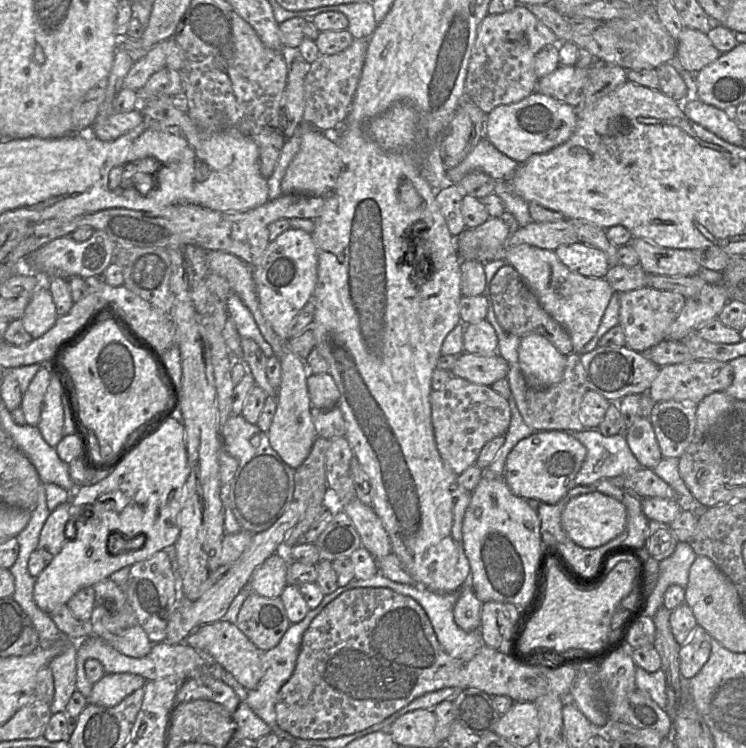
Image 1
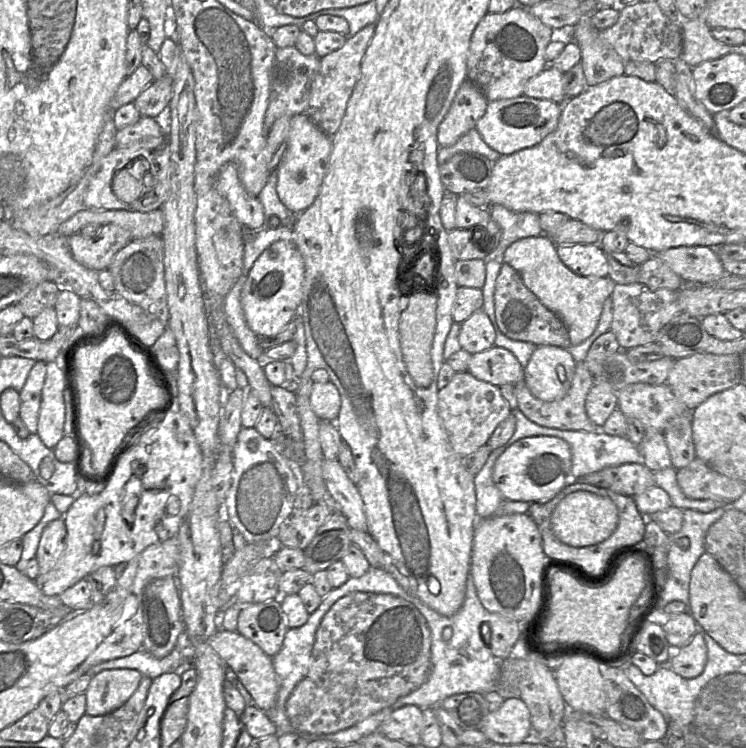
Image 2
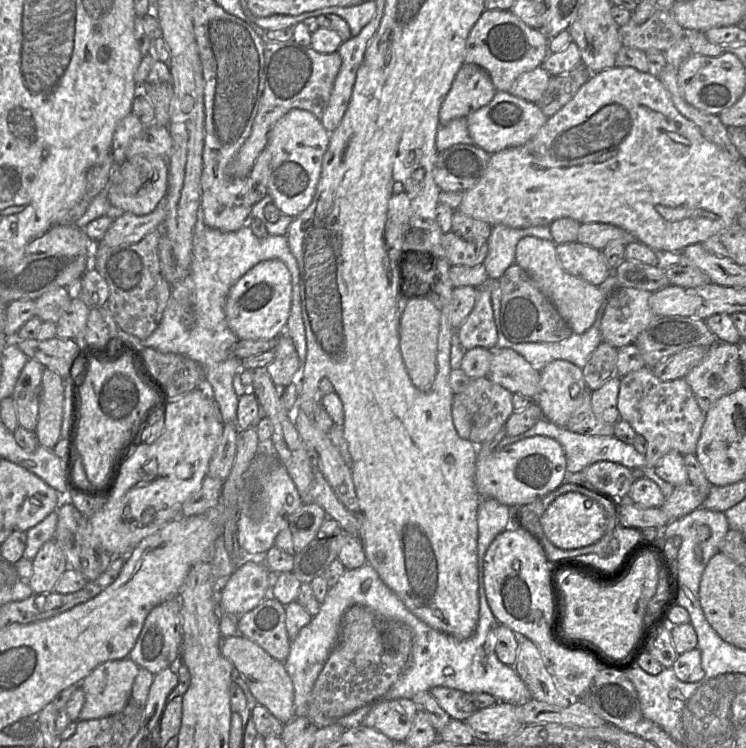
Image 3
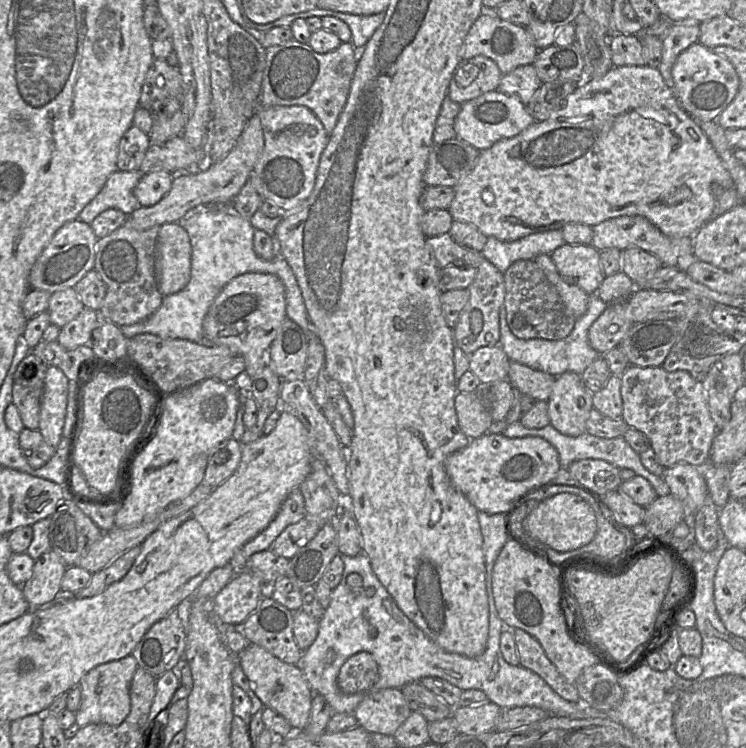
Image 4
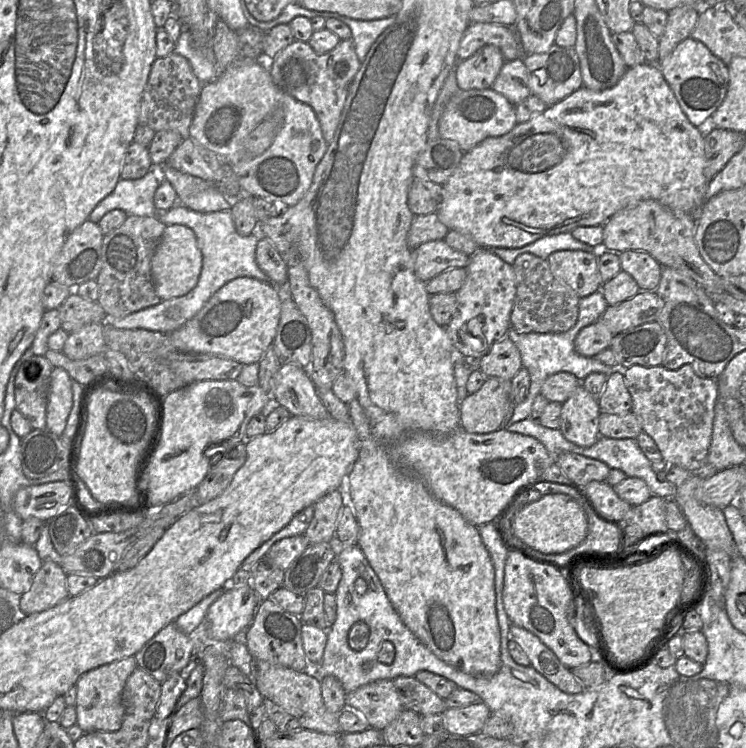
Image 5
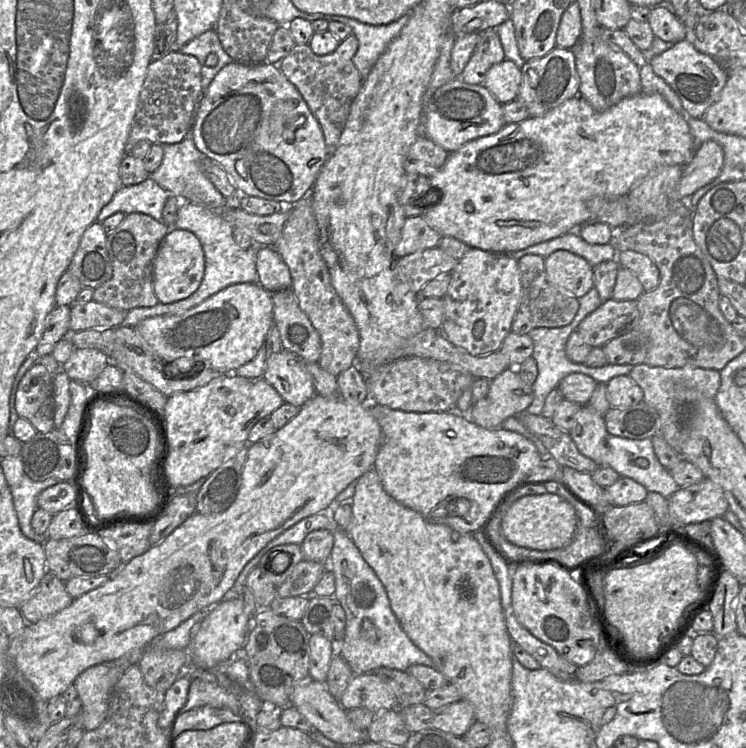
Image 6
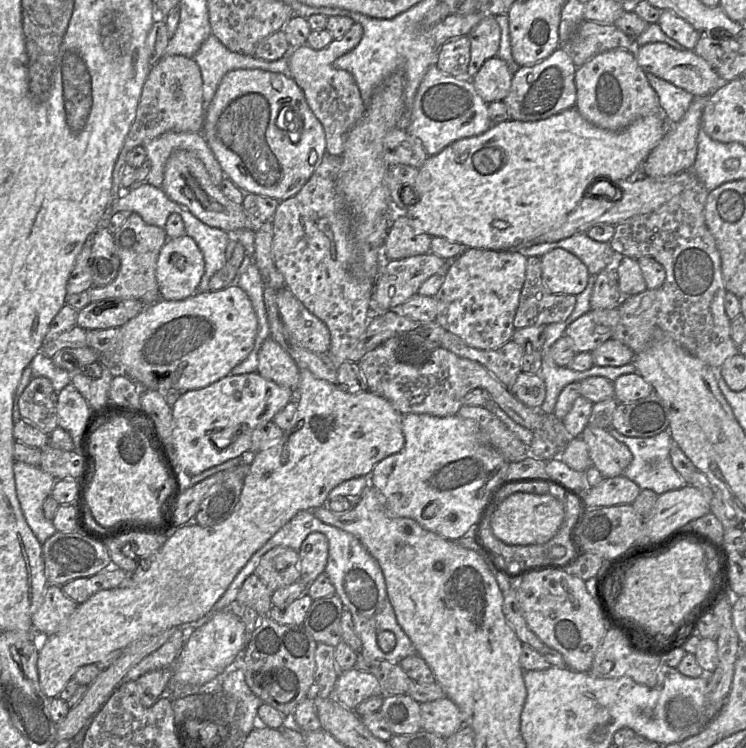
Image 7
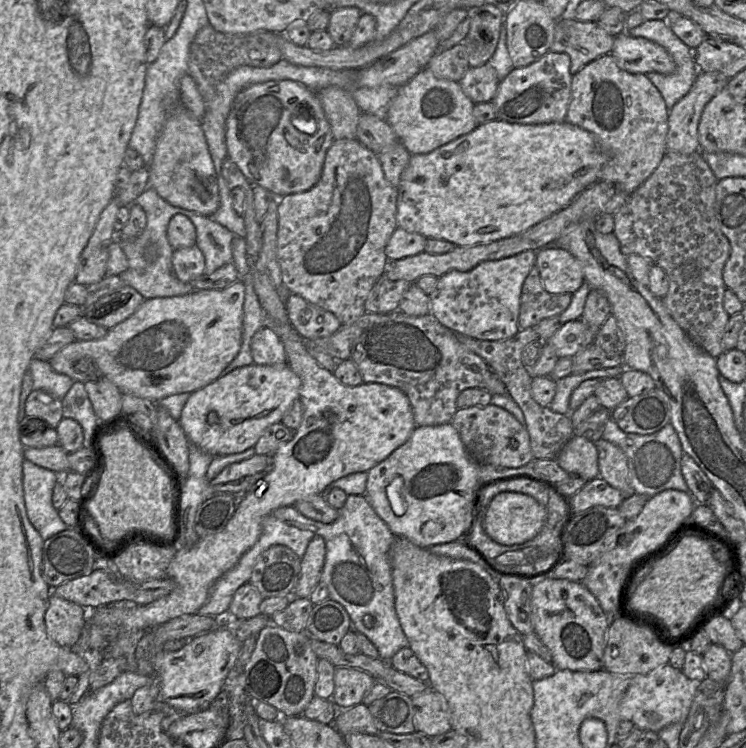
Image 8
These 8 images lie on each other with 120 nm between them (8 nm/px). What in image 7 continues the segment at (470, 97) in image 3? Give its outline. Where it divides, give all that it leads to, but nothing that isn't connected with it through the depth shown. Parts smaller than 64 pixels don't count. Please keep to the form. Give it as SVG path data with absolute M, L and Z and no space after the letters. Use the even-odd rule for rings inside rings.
M486 16L468 34L471 57L467 77L474 77L486 60L496 57L500 47L501 30L495 16Z

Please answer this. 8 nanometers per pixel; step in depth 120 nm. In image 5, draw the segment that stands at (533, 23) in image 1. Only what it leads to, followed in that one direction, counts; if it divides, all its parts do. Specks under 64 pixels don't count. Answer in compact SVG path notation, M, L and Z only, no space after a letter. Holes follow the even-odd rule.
M470 23L458 49L458 59L465 60L485 45L498 47L505 61L523 59L523 49L513 27L493 23Z

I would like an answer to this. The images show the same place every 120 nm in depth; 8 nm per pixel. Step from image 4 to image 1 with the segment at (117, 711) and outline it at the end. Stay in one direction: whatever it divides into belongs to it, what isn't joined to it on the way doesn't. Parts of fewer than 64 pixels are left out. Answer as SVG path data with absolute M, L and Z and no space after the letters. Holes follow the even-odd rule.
M108 673L93 684L89 704L103 707L118 705L124 698L144 686L146 680L136 674Z

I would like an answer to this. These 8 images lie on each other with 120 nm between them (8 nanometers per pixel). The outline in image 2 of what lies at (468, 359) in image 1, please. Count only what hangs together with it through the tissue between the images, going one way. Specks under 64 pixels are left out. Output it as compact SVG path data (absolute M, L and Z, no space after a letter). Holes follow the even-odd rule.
M496 345L471 354L467 372L495 386L515 385L524 380L524 368L509 350Z

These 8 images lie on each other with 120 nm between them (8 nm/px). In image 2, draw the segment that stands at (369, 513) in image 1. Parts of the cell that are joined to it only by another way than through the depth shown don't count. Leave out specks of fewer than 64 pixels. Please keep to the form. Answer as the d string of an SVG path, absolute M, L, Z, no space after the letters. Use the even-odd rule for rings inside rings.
M324 459L322 475L337 511L347 520L350 529L367 532L364 504L356 485L349 479L338 459Z

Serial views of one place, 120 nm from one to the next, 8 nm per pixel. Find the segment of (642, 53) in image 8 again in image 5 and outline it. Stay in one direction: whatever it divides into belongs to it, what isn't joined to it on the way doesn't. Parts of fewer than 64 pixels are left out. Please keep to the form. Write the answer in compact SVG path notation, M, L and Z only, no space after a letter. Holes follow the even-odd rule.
M686 38L658 67L694 126L700 126L722 104L728 90L729 67L699 40Z

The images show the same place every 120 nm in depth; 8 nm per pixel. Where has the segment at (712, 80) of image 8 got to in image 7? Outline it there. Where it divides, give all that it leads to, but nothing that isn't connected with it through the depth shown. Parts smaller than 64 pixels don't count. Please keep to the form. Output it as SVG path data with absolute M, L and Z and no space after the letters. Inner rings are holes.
M696 96L679 122L668 130L642 165L643 176L658 177L691 169L697 155L697 135L708 97Z

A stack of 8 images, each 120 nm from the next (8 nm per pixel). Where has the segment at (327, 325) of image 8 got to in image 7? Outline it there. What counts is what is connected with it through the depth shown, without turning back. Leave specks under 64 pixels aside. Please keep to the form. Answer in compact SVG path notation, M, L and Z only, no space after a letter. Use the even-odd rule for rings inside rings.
M289 288L278 290L277 306L286 330L300 346L315 353L329 351L331 336L327 325L313 315Z

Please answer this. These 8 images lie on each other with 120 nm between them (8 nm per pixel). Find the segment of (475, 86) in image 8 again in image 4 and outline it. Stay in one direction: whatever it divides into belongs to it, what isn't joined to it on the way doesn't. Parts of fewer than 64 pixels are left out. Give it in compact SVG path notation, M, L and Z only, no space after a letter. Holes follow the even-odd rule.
M530 64L519 66L502 75L498 90L526 106L542 84L535 67Z

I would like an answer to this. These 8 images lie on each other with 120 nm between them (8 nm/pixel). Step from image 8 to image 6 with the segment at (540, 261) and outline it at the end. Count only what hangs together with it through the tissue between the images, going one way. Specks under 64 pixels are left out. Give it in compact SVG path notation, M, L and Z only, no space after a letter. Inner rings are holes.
M557 250L545 258L545 269L551 284L576 298L594 287L594 267L570 251Z

